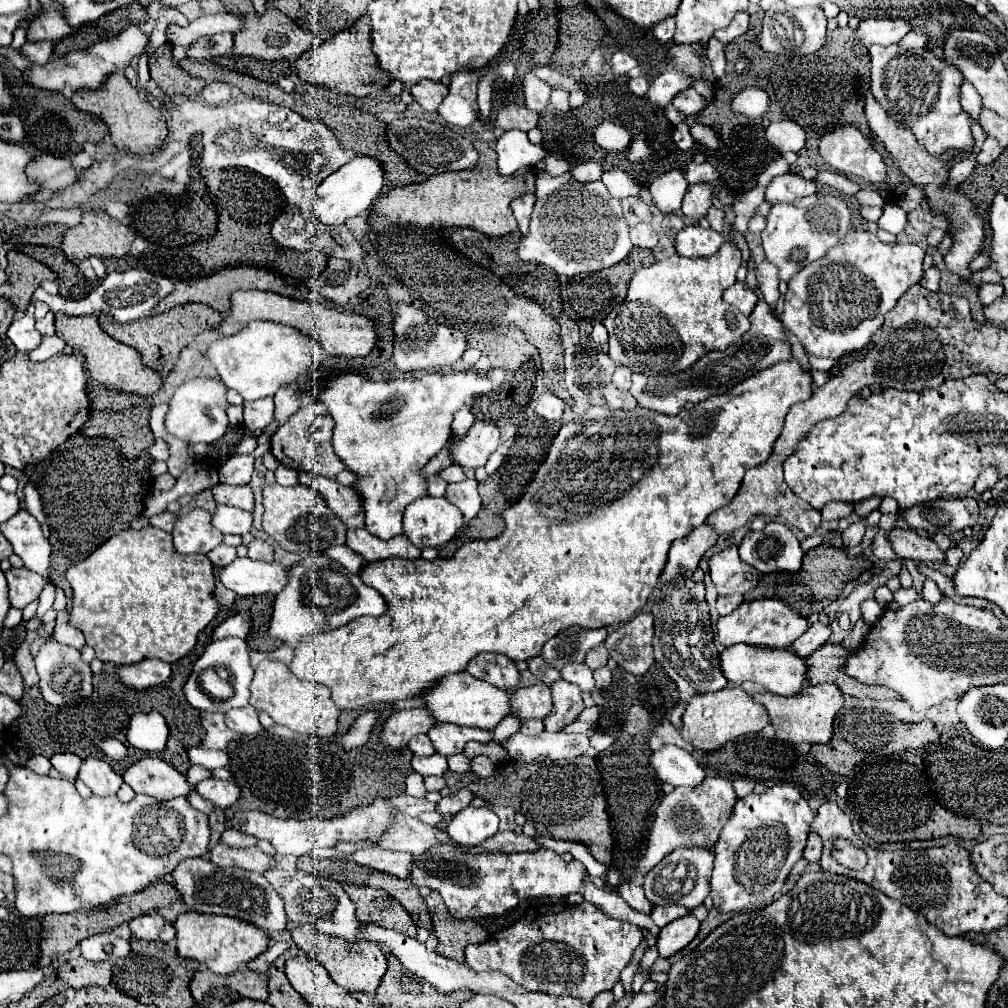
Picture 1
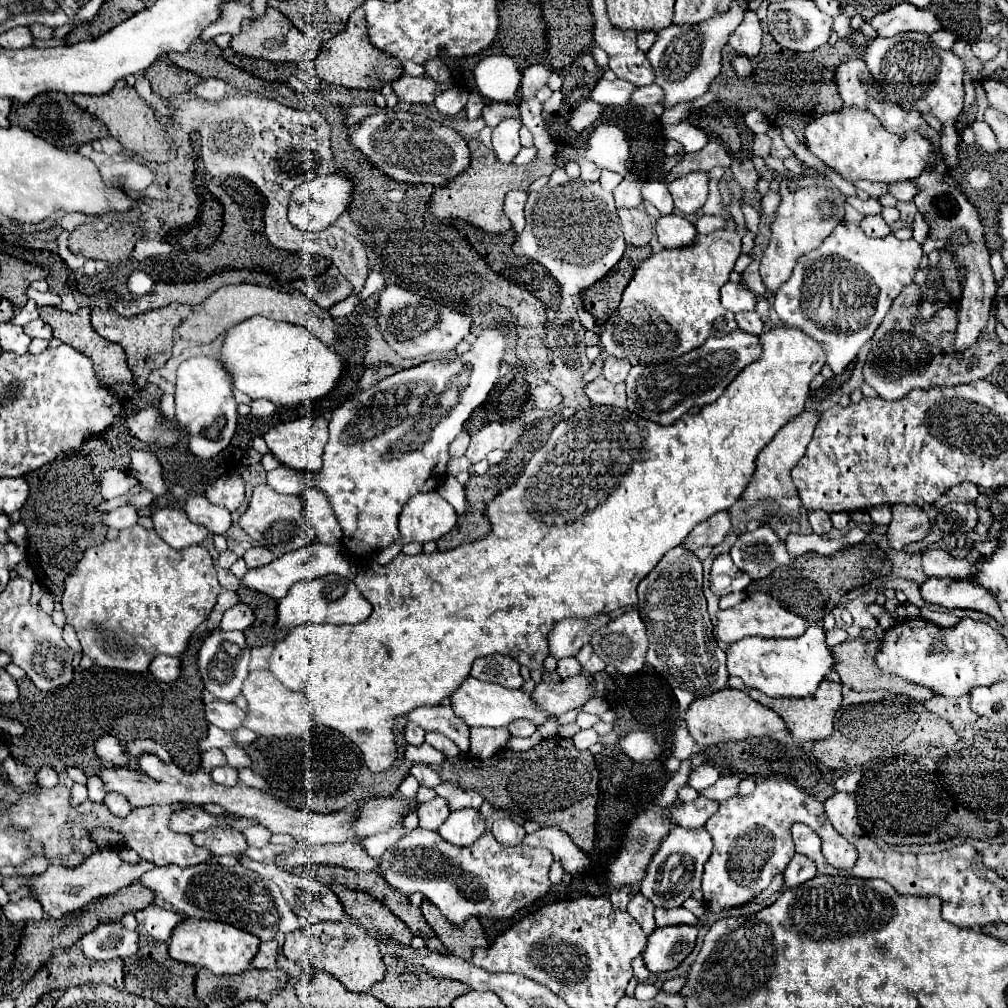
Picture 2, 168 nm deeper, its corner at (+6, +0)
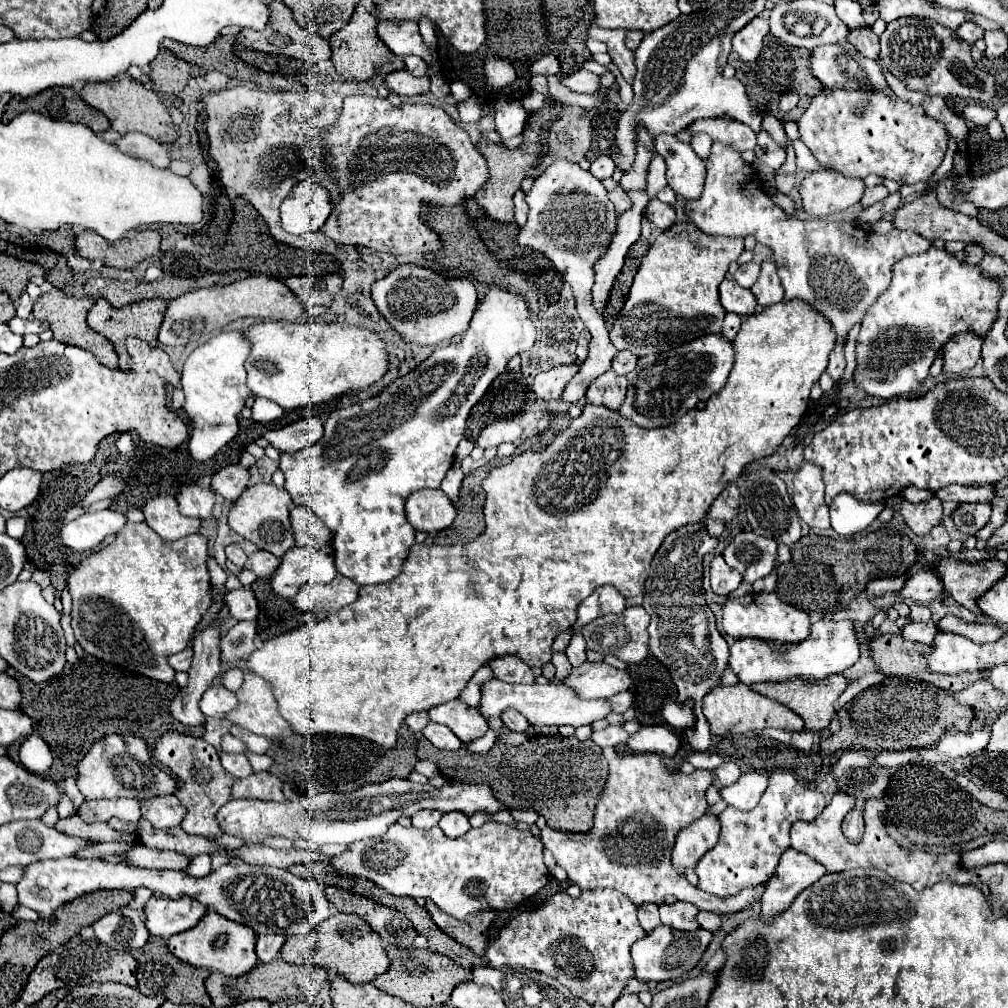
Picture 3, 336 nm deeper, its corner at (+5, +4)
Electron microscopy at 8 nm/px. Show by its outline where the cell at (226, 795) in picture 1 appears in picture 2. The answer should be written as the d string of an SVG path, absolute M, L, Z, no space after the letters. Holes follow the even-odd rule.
M232 766L214 768L210 776L212 776L212 780L214 780L216 784L222 784L222 786L236 786L236 784L238 784L238 772L236 772Z

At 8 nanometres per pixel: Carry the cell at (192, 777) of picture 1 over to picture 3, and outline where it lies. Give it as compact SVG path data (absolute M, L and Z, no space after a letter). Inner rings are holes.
M225 734L223 736L221 748L223 748L223 752L245 752L247 750L247 746L239 738L235 738L233 734Z

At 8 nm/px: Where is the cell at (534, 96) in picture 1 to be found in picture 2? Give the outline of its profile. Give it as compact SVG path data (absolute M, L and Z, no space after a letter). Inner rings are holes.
M536 64L536 66L528 66L522 74L522 84L520 84L520 90L522 90L522 98L524 100L530 100L536 96L536 92L546 84L550 76L550 70L544 68L542 64Z

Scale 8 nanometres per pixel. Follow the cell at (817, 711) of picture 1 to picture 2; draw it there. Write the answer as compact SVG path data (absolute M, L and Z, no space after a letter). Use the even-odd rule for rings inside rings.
M822 680L820 686L816 688L816 696L806 696L806 698L768 698L766 694L758 692L758 690L748 690L748 694L758 700L760 704L766 704L768 708L772 708L778 716L782 716L782 720L788 726L788 732L792 734L796 744L804 744L804 742L818 742L824 740L832 734L832 720L834 720L834 712L838 710L840 702L842 702L842 694L840 694L842 684L832 682L832 680Z

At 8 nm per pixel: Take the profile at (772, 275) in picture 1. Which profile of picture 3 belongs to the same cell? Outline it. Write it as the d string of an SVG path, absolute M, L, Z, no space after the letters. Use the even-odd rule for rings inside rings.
M747 262L747 264L741 264L739 270L733 274L735 282L743 288L751 288L757 278L759 278L759 272L761 272L761 266L757 262Z

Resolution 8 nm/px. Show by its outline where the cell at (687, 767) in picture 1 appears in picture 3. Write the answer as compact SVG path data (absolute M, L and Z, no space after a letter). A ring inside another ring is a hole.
M727 760L727 762L723 762L723 764L715 770L715 776L719 778L719 782L721 782L723 786L735 784L741 774L743 774L743 772L741 772L741 766L739 766L735 760Z

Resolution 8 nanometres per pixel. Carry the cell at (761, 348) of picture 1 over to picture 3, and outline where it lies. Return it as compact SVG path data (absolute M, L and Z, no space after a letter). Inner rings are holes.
M719 334L695 338L669 352L641 356L637 360L637 368L627 374L627 398L619 408L619 414L641 428L665 428L695 408L697 402L705 402L711 394L719 392L731 372L731 366L733 346Z

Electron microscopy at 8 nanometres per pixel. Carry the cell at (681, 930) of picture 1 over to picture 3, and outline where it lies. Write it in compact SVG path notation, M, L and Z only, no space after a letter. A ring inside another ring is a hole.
M659 924L653 932L649 932L645 938L637 940L635 946L631 946L631 960L635 978L639 982L663 982L663 980L677 980L691 968L695 968L705 954L709 942L713 938L713 932L709 930L695 930L695 932L679 932L671 926Z

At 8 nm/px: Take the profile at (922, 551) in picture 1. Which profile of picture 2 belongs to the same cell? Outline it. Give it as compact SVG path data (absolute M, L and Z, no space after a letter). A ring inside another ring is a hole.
M930 548L922 552L922 568L928 576L938 578L970 578L974 576L974 564L964 558L956 558L942 548Z

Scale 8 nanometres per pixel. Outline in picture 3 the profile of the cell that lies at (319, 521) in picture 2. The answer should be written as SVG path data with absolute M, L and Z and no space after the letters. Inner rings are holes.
M301 506L291 510L291 528L295 532L297 546L325 548L331 544L331 532L323 526L323 522L319 522L319 518L315 518L315 514Z

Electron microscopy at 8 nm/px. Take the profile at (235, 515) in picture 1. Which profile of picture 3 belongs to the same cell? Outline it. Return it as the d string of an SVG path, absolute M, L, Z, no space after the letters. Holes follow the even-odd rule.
M189 484L189 486L181 486L179 492L175 494L175 500L179 504L179 510L185 516L193 516L193 518L209 518L211 510L213 510L213 502L215 496L209 488L197 486L197 484Z

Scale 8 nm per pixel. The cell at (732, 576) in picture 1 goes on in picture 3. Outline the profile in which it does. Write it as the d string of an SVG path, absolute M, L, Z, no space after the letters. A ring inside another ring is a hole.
M717 554L713 560L711 560L711 588L715 594L721 594L721 596L727 596L729 592L733 592L739 584L743 582L741 574L737 570L731 570L723 556Z

